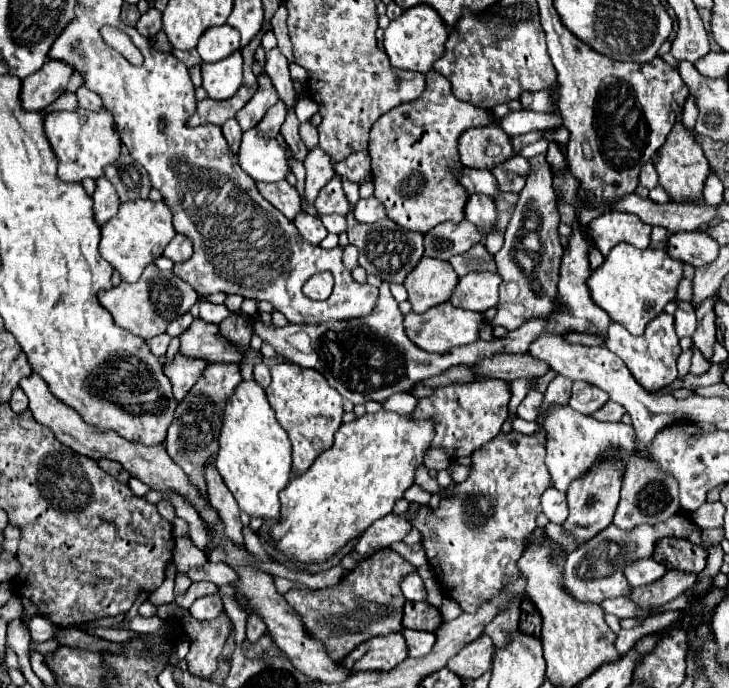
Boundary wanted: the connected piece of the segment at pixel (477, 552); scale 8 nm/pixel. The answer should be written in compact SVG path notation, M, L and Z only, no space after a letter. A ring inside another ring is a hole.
M544 429L534 435L500 433L472 453L472 473L464 483L457 484L454 497L442 499L436 511L422 507L412 521L422 533L428 563L434 567L444 593L456 599L464 613L478 613L482 603L492 601L504 591L504 585L518 579L516 561L522 555L524 541L536 529L536 517L542 511L540 497L552 485L544 457ZM476 495L484 495L492 503L490 515L470 511L470 497Z

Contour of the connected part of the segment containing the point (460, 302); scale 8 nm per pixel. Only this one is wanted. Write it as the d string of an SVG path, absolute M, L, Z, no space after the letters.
M468 273L460 277L450 303L454 307L484 313L498 303L498 285L498 273Z

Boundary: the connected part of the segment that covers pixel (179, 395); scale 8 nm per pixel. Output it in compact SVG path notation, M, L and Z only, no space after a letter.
M180 353L176 355L172 365L164 365L164 373L172 383L174 389L174 397L176 401L182 401L184 395L194 387L194 383L202 377L204 369L208 367L206 361L202 359L190 359L190 357L182 357Z

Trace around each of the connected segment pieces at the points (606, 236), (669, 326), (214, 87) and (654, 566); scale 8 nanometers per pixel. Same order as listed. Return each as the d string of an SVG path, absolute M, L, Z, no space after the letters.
M608 211L592 221L590 233L596 247L604 255L608 255L612 247L616 247L620 241L626 241L638 249L646 249L650 245L652 227L646 225L642 219L634 217L634 213Z
M660 313L646 325L644 335L634 337L628 329L618 323L612 323L608 329L606 347L614 351L622 361L626 361L628 369L634 373L638 383L648 391L660 391L662 387L670 385L676 379L676 359L680 355L678 337L674 333L674 317L668 313Z
M240 49L222 61L202 63L202 87L212 99L224 101L234 97L242 85L242 63Z
M648 559L648 561L638 561L638 565L630 565L630 569L626 569L626 579L630 579L632 587L642 587L660 581L666 575L666 571L668 569L662 563Z

